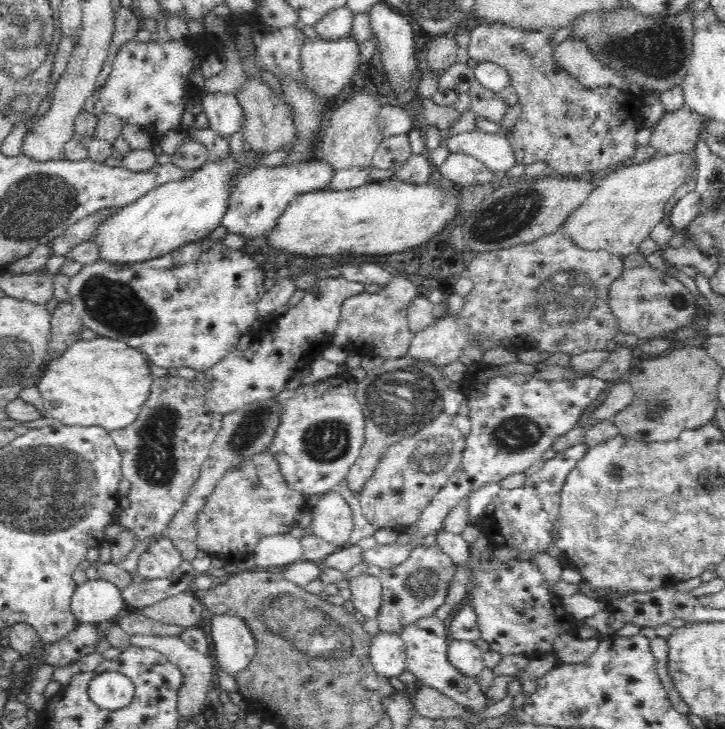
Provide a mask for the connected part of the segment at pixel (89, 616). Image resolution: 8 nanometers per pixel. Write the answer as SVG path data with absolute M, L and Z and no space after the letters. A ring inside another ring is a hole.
M88 579L78 585L71 598L71 609L78 623L103 625L128 610L120 588L102 579Z

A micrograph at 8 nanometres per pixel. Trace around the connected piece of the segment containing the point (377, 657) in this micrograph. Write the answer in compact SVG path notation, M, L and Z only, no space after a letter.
M380 631L371 638L369 660L382 677L399 676L407 669L404 641L400 634Z

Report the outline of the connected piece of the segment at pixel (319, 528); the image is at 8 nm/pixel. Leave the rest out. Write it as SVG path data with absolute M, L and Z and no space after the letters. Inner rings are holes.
M332 490L310 509L313 519L311 530L322 540L341 549L349 544L352 523L352 509L338 490Z

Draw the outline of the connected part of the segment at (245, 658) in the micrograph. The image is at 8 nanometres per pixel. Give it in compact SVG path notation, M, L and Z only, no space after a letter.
M213 615L210 636L214 641L216 669L234 677L252 662L256 641L251 628L239 616Z

